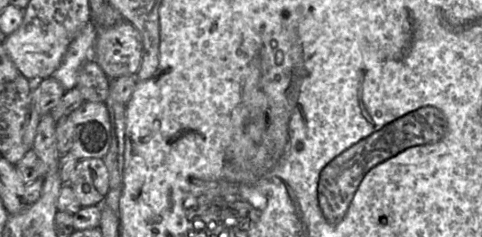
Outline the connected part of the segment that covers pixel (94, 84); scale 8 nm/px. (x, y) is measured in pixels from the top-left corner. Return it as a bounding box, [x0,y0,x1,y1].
[76,60,111,103]

